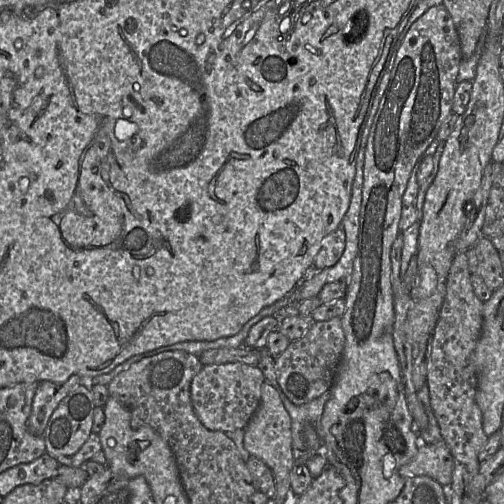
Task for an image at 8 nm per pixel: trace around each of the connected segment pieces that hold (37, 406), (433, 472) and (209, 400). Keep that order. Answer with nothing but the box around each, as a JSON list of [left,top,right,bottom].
[[27,375,87,436],[398,441,453,488],[190,362,265,431]]

